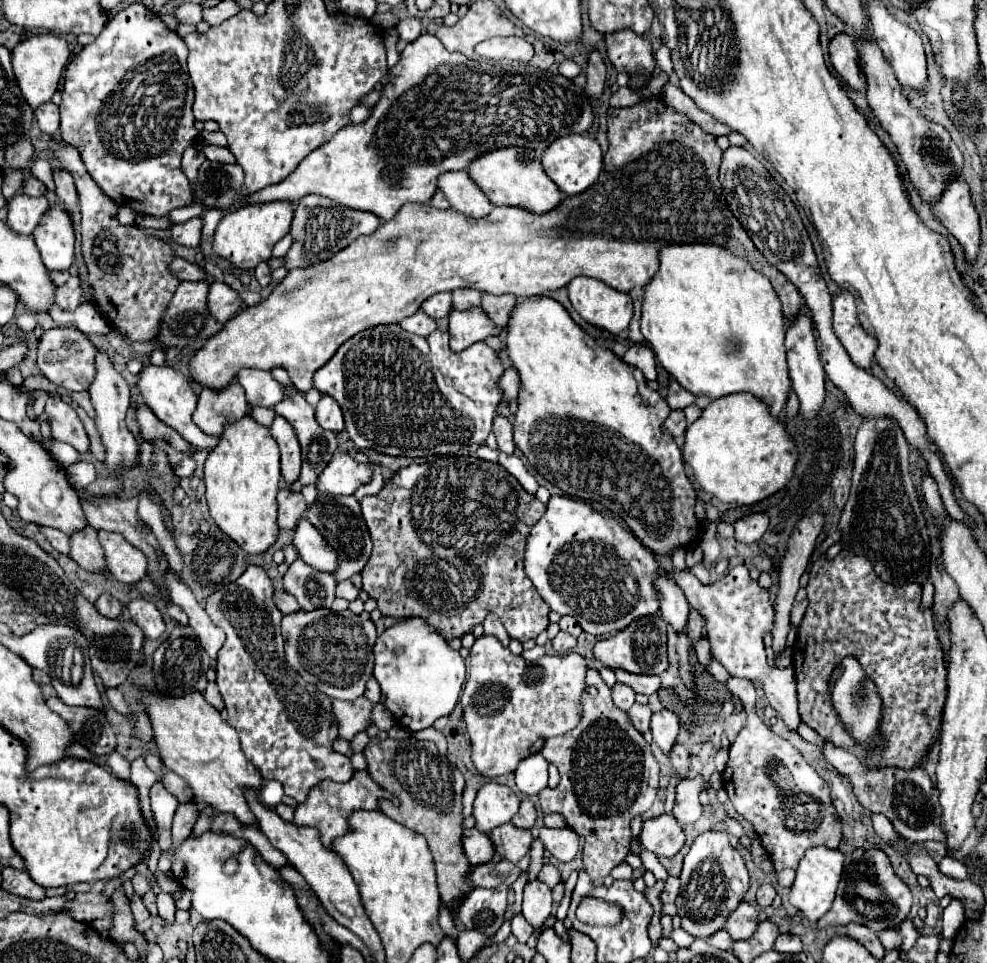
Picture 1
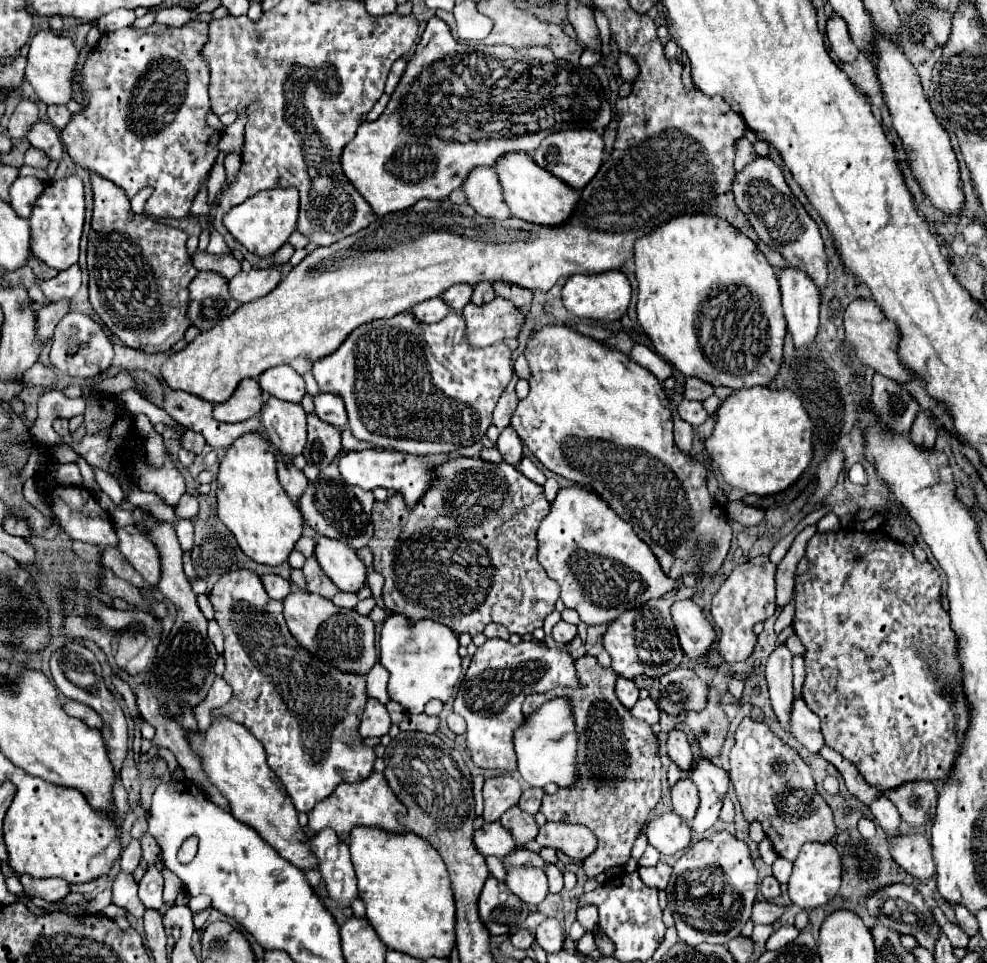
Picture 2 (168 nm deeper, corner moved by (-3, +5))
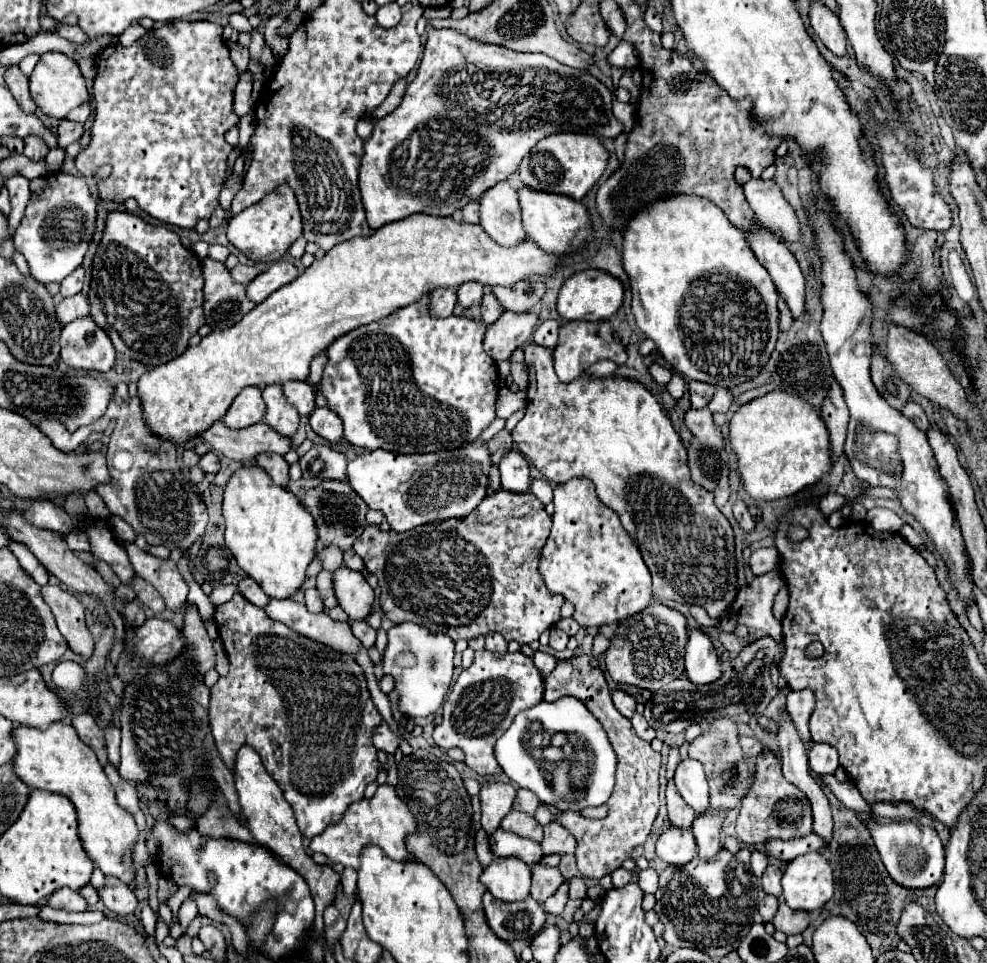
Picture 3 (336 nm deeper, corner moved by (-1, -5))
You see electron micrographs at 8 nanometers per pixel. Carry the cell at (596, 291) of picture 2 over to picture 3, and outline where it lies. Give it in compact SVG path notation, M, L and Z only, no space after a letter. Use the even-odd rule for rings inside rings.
M588 269L574 273L570 279L566 279L558 295L558 313L566 321L606 321L622 307L622 297L624 287L620 279L612 277L606 271Z

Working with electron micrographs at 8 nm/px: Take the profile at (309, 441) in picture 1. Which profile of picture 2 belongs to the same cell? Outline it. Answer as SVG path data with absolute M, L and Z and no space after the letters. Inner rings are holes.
M314 413L308 415L308 443L304 457L310 465L326 469L332 459L340 453L340 433L336 427L320 421Z

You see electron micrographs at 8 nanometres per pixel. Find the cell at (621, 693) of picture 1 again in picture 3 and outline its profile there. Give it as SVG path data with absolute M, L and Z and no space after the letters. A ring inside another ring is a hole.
M616 689L616 691L612 691L612 701L614 701L616 709L618 709L624 717L632 719L632 715L636 713L636 701L634 701L628 693L624 693L624 691Z

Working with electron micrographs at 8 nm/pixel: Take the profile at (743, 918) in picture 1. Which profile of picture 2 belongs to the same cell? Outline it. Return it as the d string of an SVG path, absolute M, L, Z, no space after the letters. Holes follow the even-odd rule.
M762 901L756 903L752 909L752 921L756 925L770 925L774 921L778 921L786 911L786 905L778 905L778 903L770 903L770 901Z

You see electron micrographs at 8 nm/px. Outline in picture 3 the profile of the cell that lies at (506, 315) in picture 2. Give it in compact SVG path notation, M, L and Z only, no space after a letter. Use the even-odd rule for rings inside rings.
M504 311L498 321L486 327L484 347L494 361L506 359L514 349L528 343L538 323L536 313L514 313Z

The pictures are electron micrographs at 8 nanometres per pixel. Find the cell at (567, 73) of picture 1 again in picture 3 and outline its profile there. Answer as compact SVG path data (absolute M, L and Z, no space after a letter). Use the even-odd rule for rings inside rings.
M628 41L618 43L618 47L608 55L610 67L638 67L638 57L634 55L634 47Z

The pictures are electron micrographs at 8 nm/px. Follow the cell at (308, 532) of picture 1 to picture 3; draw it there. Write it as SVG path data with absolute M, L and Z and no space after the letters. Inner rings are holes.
M346 565L338 567L334 573L334 593L338 599L338 605L348 613L350 621L366 619L372 611L374 591L366 577L358 571L348 569Z

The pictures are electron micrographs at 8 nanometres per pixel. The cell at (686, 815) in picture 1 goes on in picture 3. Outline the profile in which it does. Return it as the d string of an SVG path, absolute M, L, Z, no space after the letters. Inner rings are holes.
M670 781L666 789L666 805L668 805L670 823L678 829L690 829L696 815L694 811L690 811L690 807L686 807L686 801L682 799L682 795L678 795L674 781Z

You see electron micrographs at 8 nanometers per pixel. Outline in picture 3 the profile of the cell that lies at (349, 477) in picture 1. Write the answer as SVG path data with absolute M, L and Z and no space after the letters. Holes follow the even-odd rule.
M476 443L454 451L424 455L398 455L376 449L348 463L348 483L370 509L380 509L386 515L390 529L410 531L424 523L472 513L486 497L490 463L486 445Z

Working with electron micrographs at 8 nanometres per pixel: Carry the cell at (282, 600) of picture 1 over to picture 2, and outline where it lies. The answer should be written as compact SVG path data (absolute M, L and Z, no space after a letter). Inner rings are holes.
M262 575L262 585L272 599L284 599L290 593L290 583L278 575Z

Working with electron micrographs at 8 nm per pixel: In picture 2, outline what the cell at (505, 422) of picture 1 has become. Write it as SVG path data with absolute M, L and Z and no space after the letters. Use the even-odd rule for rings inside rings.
M506 427L500 431L498 437L498 451L502 453L502 459L510 465L518 465L522 459L522 441L520 437L514 433L512 427Z

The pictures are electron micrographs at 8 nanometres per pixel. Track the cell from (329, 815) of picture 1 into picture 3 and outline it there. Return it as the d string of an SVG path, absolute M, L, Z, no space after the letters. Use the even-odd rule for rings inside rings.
M380 785L376 795L372 799L360 799L358 803L352 803L346 809L346 815L336 823L326 827L320 835L316 835L310 841L310 849L324 853L330 857L334 863L342 863L344 867L358 869L358 855L364 845L378 845L388 857L402 861L402 859L412 859L408 853L404 839L408 833L416 831L416 819L408 811L406 803L396 795L392 785Z

